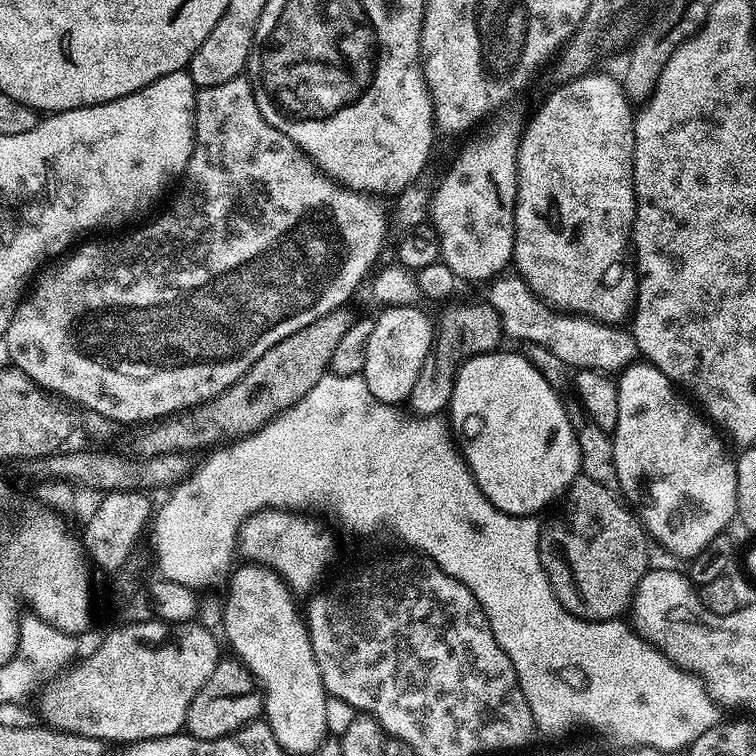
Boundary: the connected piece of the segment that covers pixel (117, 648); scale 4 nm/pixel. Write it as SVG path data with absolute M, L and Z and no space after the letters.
M147 618L144 621L121 623L114 629L85 660L77 659L71 666L65 667L59 674L54 675L43 685L44 693L40 696L40 716L49 728L57 728L70 734L86 734L86 738L98 738L105 742L111 740L124 740L123 742L135 742L137 740L157 740L163 736L175 736L185 727L187 711L206 680L215 670L217 662L222 658L220 648L216 645L213 633L199 622L168 623L157 618Z

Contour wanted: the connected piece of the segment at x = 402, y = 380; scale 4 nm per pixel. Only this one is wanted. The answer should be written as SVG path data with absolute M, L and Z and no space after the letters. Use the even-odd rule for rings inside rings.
M420 306L385 307L382 312L381 316L375 317L370 342L366 342L366 362L362 375L374 398L400 406L407 401L410 390L414 390L414 382L420 380L432 354L434 324L428 321L427 314Z

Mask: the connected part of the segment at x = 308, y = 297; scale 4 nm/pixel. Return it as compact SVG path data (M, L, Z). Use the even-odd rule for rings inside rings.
M241 74L230 78L230 82L222 82L222 86L210 86L202 88L196 94L196 141L192 147L190 154L190 162L188 169L184 172L182 183L179 185L180 193L176 196L172 208L168 208L153 224L148 224L145 228L137 230L133 236L128 236L125 240L100 240L97 244L84 244L73 247L67 254L59 257L55 262L49 263L35 277L34 283L31 285L30 291L25 295L24 299L16 308L14 318L10 322L10 326L6 330L6 334L2 337L2 344L8 351L11 367L22 370L31 378L39 388L44 389L49 394L55 394L57 397L65 396L68 400L74 400L81 404L84 408L89 408L89 413L105 416L111 420L113 425L120 424L140 424L143 420L149 422L159 421L161 418L171 417L173 414L183 413L185 410L205 404L207 400L212 400L218 394L222 394L222 390L226 390L230 386L234 386L234 382L238 382L242 378L242 374L246 374L246 370L250 370L250 366L254 366L254 362L258 362L258 358L262 358L262 354L266 354L266 350L270 350L270 346L274 346L278 342L282 342L282 338L290 338L290 334L294 334L298 330L302 330L302 326L310 326L310 322L314 322L318 318L322 318L322 314L330 314L335 308L343 308L349 303L348 299L356 292L356 287L365 280L369 275L368 270L377 263L380 251L386 245L386 212L380 209L375 199L370 196L353 192L351 189L345 188L342 184L337 184L335 180L331 180L329 176L317 168L307 155L294 142L290 142L290 138L286 138L286 134L282 134L282 130L274 130L274 126L270 126L270 122L266 122L266 118L262 118L262 114L258 110L258 102L254 102L254 94L252 93L252 83L249 82L247 75Z

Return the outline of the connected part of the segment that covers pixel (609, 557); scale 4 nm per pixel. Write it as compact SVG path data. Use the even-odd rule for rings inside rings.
M583 475L577 476L576 481L569 486L560 506L560 513L542 528L543 547L547 551L549 548L550 551L556 552L557 556L547 557L546 560L547 567L551 569L550 579L553 585L559 586L556 588L556 596L569 610L579 609L578 606L581 604L584 607L582 616L585 620L615 620L623 617L629 611L632 594L638 582L642 582L642 578L650 571L650 537L644 531L643 524L636 519L631 507L611 487L600 485Z

